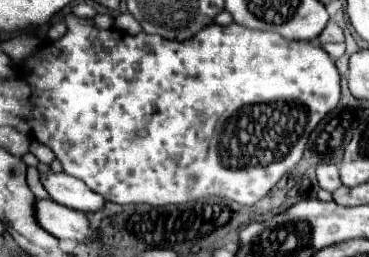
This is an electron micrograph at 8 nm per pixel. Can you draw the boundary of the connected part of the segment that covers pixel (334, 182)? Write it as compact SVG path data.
M320 165L318 169L316 169L316 173L318 173L318 183L320 183L320 187L322 189L326 189L326 191L336 191L342 183L340 183L340 173L338 173L338 167L336 165Z

